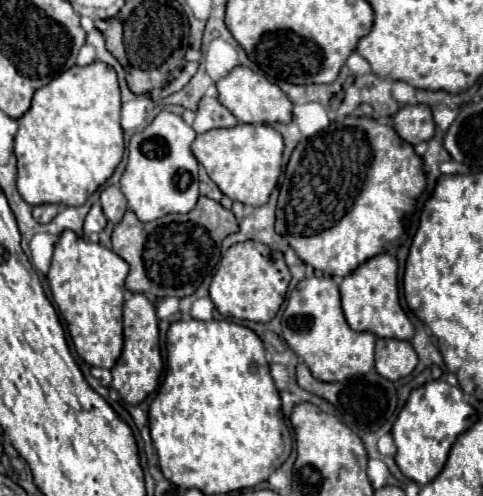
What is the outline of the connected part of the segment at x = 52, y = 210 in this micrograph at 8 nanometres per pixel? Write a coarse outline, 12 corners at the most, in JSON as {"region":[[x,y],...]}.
{"region":[[37,205],[37,223],[49,223],[59,213],[59,205]]}

